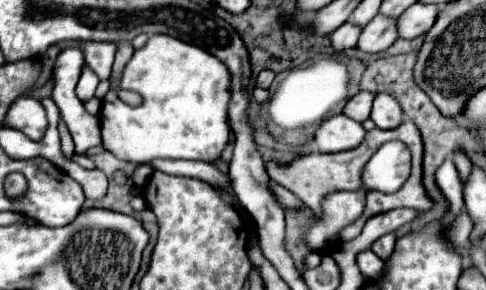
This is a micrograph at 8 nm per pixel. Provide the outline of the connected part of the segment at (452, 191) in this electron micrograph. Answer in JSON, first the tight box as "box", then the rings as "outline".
{"box":[435,160,463,216],"outline":[[[445,160],[439,166],[435,178],[437,178],[437,186],[451,204],[451,216],[455,216],[463,208],[463,182],[459,180],[459,172],[453,160]]]}

